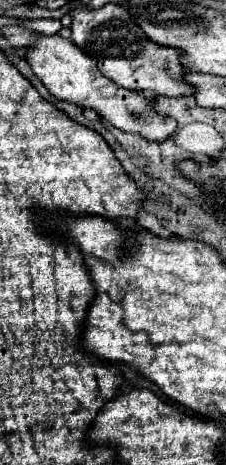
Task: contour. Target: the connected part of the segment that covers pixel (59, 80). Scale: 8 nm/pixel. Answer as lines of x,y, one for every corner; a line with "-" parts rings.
39,33
39,37
33,37
31,45
27,47
25,59
31,65
33,73
49,89
49,93
53,93
63,101
69,101
81,107
91,107
121,131
139,133
149,141
163,141
169,135
173,135
173,131
177,129
175,119
159,117
141,93
133,89
123,89
115,85
111,79
107,79
105,75
101,75
101,71
97,69
91,57
87,57
75,43
59,37
57,33
55,35

